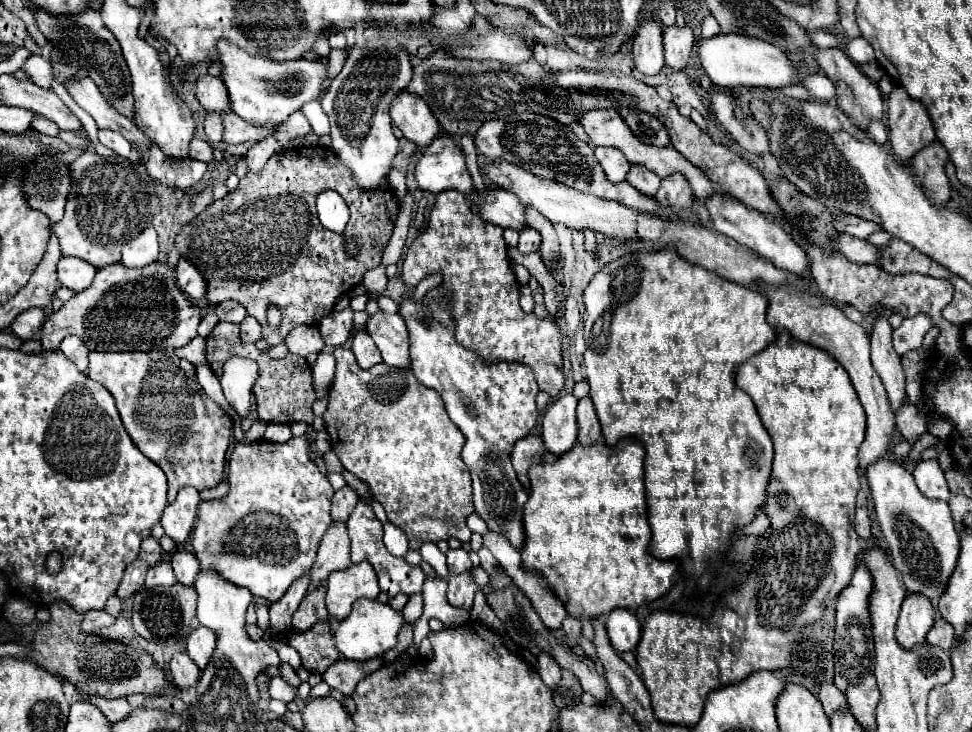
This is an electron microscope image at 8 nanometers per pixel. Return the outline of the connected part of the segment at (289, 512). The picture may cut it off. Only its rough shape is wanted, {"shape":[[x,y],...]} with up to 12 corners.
{"shape":[[310,439],[248,443],[202,501],[200,569],[276,603],[310,571],[334,489]]}

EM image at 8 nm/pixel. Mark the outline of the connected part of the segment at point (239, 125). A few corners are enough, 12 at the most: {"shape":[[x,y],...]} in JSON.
{"shape":[[226,113],[224,141],[258,143],[280,125],[256,125]]}

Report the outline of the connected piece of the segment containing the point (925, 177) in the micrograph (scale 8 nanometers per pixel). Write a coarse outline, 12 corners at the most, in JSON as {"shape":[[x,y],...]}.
{"shape":[[938,141],[912,159],[914,177],[938,209],[952,193]]}

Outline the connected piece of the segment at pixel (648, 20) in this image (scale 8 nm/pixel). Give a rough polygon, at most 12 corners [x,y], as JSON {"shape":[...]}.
{"shape":[[644,15],[632,41],[634,67],[664,67],[662,23]]}

